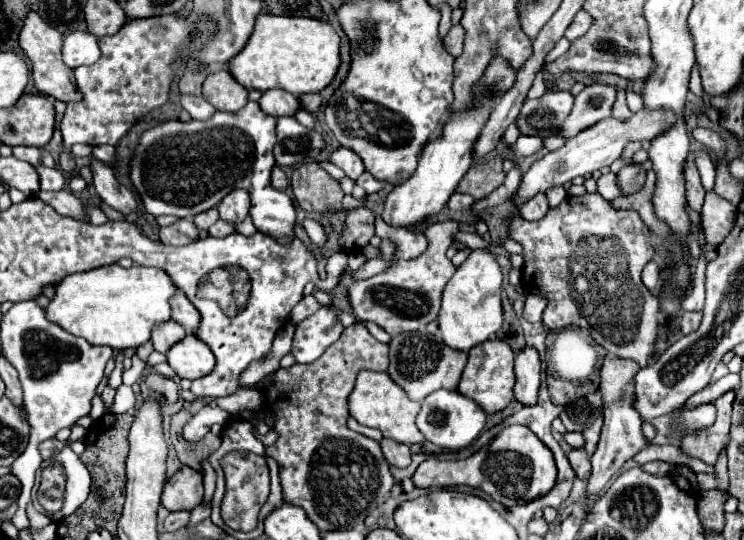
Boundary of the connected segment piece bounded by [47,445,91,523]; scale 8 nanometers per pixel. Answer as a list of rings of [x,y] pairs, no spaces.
[[[69,445],[61,451],[55,453],[55,459],[63,463],[65,473],[67,473],[67,487],[65,487],[65,505],[59,513],[49,513],[47,517],[55,523],[59,523],[61,519],[69,517],[71,513],[75,513],[75,509],[87,499],[89,495],[89,485],[91,485],[91,477],[87,467],[83,467],[83,463],[79,461],[79,457],[69,449]]]

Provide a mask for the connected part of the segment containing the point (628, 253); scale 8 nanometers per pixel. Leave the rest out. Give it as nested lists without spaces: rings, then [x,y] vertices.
[[[587,193],[583,197],[567,197],[559,207],[555,209],[549,209],[549,213],[539,219],[539,221],[523,221],[519,215],[515,215],[511,219],[511,239],[515,239],[517,243],[523,245],[525,253],[523,253],[523,259],[525,259],[525,265],[523,265],[523,289],[529,291],[529,293],[537,293],[537,295],[543,295],[549,303],[547,303],[547,311],[543,315],[543,323],[553,329],[553,331],[559,331],[559,327],[581,327],[581,329],[587,329],[591,333],[591,337],[603,345],[611,355],[619,355],[619,357],[629,357],[633,361],[637,361],[641,367],[647,367],[649,361],[653,359],[653,341],[655,341],[655,335],[657,335],[657,323],[659,323],[659,299],[655,299],[649,289],[641,283],[641,271],[643,267],[653,259],[655,255],[655,249],[651,245],[651,233],[647,229],[647,225],[643,223],[641,215],[635,211],[635,209],[615,209],[607,199],[603,199],[599,193]]]

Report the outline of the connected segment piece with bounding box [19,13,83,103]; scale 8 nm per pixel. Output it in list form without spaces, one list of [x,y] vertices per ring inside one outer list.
[[[29,13],[27,15],[25,25],[21,29],[21,35],[19,35],[19,45],[21,45],[21,49],[25,51],[25,55],[33,63],[33,79],[35,79],[35,85],[37,85],[39,93],[51,95],[51,97],[55,97],[57,101],[63,101],[63,103],[75,103],[75,101],[83,99],[81,91],[75,87],[73,69],[69,69],[61,61],[63,35],[59,31],[55,31],[53,27],[49,27],[37,13]]]

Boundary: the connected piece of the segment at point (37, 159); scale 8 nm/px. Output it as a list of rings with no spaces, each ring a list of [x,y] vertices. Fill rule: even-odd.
[[[13,147],[13,155],[21,161],[27,161],[31,165],[41,165],[41,151],[35,147]]]

